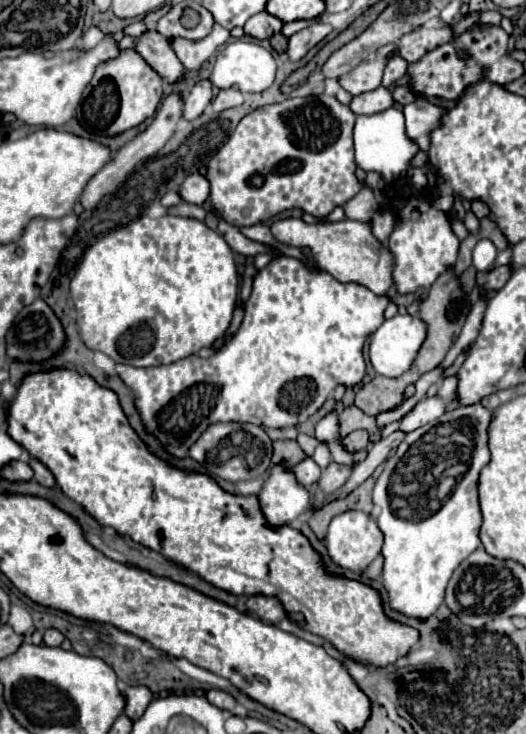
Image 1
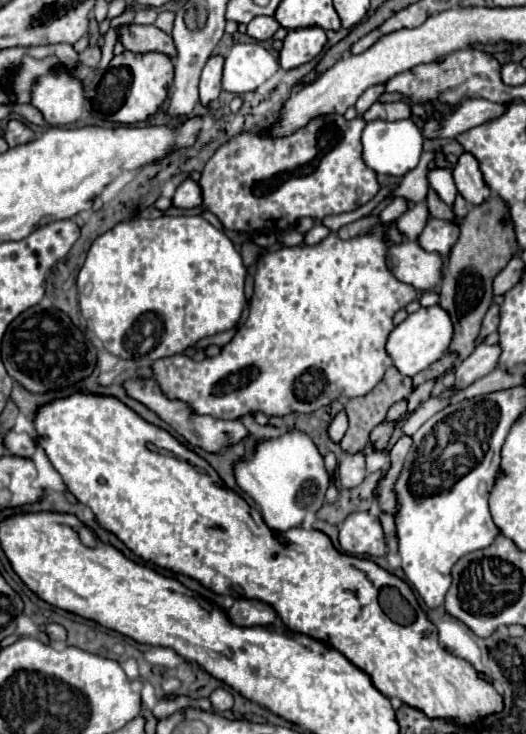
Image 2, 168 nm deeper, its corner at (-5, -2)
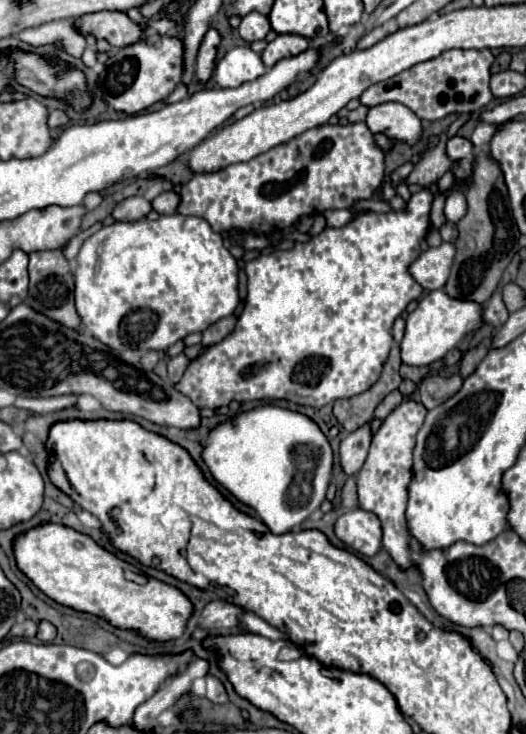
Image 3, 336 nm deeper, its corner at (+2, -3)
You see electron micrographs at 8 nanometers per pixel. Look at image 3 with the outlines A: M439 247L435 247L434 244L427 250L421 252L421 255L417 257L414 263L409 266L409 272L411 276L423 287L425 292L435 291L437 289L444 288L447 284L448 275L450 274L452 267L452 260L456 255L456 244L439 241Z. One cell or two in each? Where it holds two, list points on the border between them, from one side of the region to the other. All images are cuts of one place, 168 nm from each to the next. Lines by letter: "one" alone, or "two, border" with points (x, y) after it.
A: one

